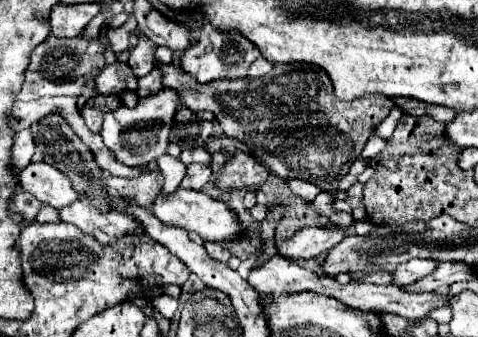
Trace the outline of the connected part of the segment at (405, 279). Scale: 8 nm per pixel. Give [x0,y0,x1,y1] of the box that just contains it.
[393,260,435,286]

